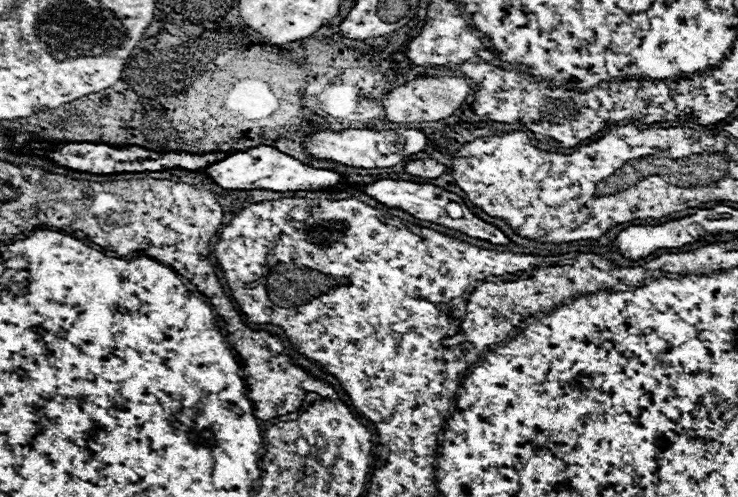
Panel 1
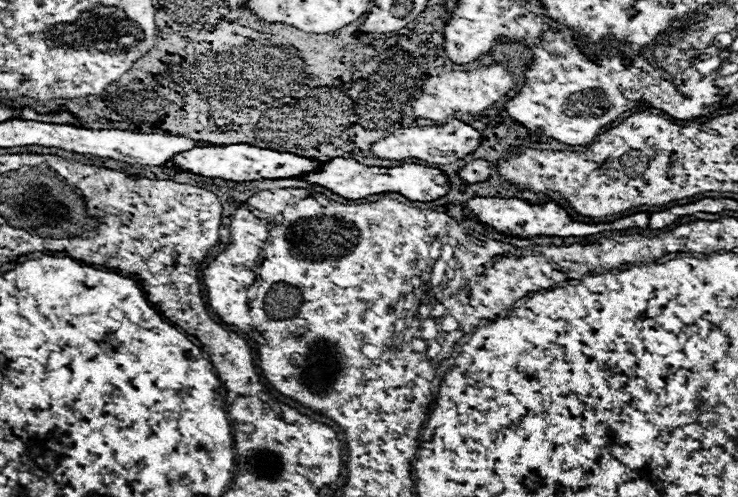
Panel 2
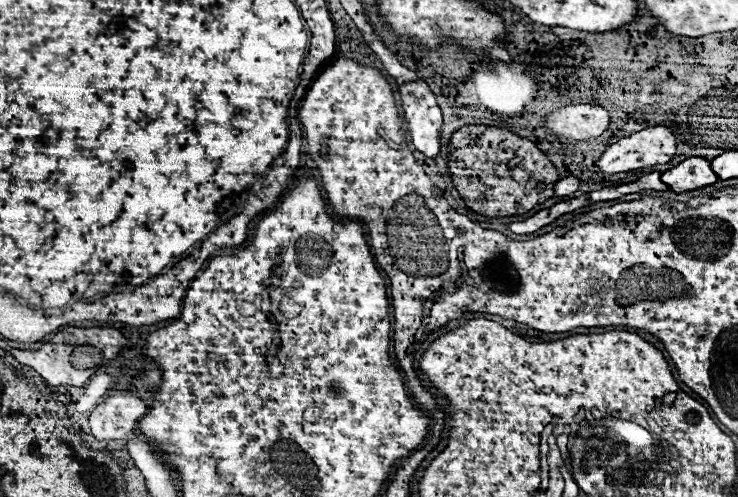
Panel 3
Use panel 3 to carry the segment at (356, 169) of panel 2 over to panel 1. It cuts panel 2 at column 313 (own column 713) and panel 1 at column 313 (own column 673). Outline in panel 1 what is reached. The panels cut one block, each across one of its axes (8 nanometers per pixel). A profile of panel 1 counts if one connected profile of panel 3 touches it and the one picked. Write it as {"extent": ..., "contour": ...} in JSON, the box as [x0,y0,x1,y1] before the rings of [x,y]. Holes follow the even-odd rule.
{"extent":[204,146,342,190],"contour":[[[256,146],[246,152],[234,152],[230,158],[224,158],[224,162],[214,162],[214,166],[208,166],[204,172],[226,190],[330,190],[332,186],[342,182],[342,176],[338,172],[306,166],[272,146]]]}

